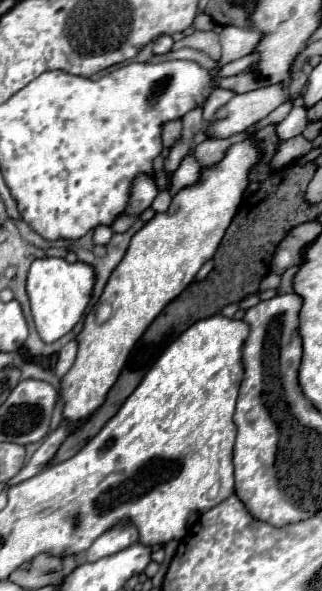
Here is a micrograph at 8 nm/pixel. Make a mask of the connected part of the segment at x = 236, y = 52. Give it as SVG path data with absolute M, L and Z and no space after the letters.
M225 26L223 32L219 34L221 46L223 46L223 56L221 56L221 64L227 64L231 60L237 60L245 54L251 54L259 40L263 38L263 34L259 30L253 28L235 28L235 26Z

